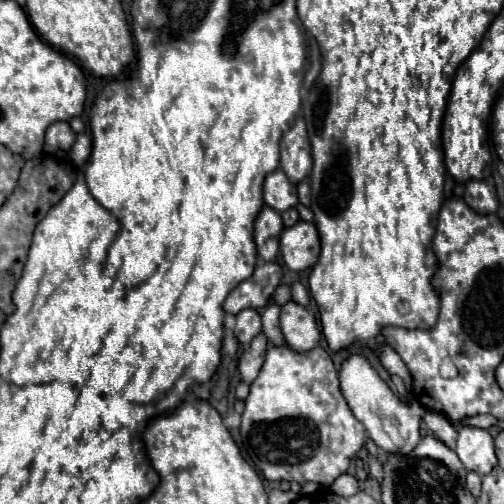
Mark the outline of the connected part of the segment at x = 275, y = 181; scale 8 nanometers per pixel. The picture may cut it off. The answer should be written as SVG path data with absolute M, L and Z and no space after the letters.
M277 168L275 172L265 176L263 198L265 198L265 204L275 208L277 212L289 210L299 202L297 188L287 180L287 176L285 176L285 172L281 168Z

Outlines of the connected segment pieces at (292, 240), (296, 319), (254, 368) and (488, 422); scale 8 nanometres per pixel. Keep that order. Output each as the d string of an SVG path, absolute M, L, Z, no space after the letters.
M299 220L281 234L281 254L291 270L305 270L319 258L319 232L313 222Z
M287 302L279 316L279 326L285 344L295 352L309 352L319 344L321 332L313 312L299 306L297 302Z
M261 332L259 336L255 336L249 344L249 348L241 354L239 358L239 372L243 376L243 382L251 384L255 380L255 376L259 374L263 362L265 362L265 350L267 350L267 338Z
M481 414L481 416L475 416L475 418L463 420L457 426L463 426L463 424L471 424L471 426L477 426L477 428L491 428L491 426L497 424L497 418L491 416L491 414Z

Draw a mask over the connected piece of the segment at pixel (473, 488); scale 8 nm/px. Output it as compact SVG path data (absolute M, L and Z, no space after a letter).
M467 472L467 490L477 498L481 494L481 476L477 472Z

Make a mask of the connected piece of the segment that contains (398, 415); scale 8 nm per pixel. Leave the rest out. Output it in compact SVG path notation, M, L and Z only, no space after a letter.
M351 354L341 362L339 368L339 388L341 394L353 412L353 416L365 426L371 440L385 452L411 452L415 444L421 440L419 424L425 412L425 408L419 402L403 404L389 384L381 380L377 370L371 366L371 362L363 354Z

